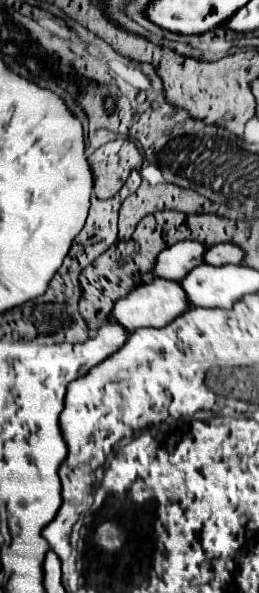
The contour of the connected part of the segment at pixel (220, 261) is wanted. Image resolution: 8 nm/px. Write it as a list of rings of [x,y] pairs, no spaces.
[[[231,242],[215,244],[207,248],[205,262],[211,266],[225,266],[225,264],[241,264],[243,262],[243,250]]]

